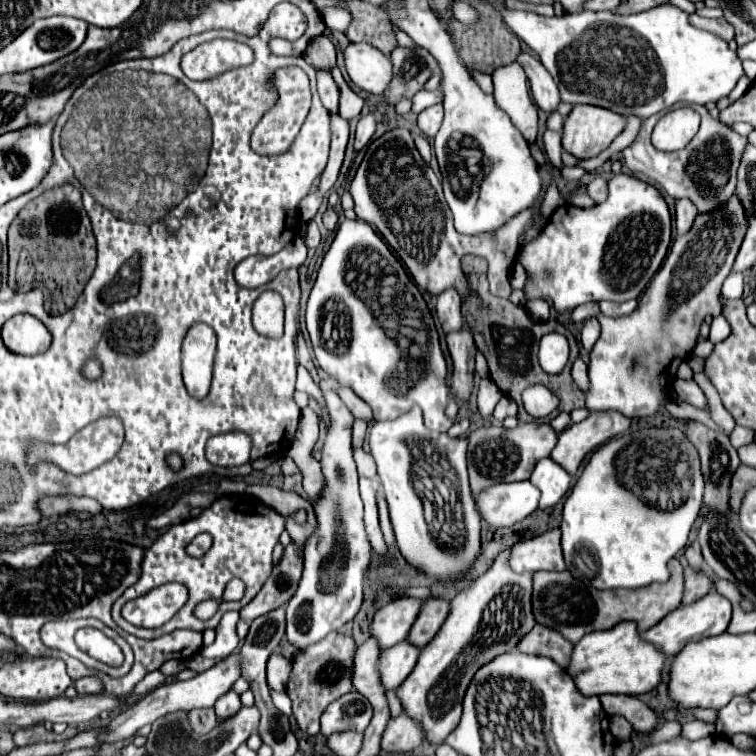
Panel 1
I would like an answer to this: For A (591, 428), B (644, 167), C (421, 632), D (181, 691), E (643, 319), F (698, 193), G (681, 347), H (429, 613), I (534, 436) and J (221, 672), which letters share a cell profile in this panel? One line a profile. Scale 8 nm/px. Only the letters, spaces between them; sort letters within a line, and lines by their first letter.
A
B F
C H
D J
E G
I

